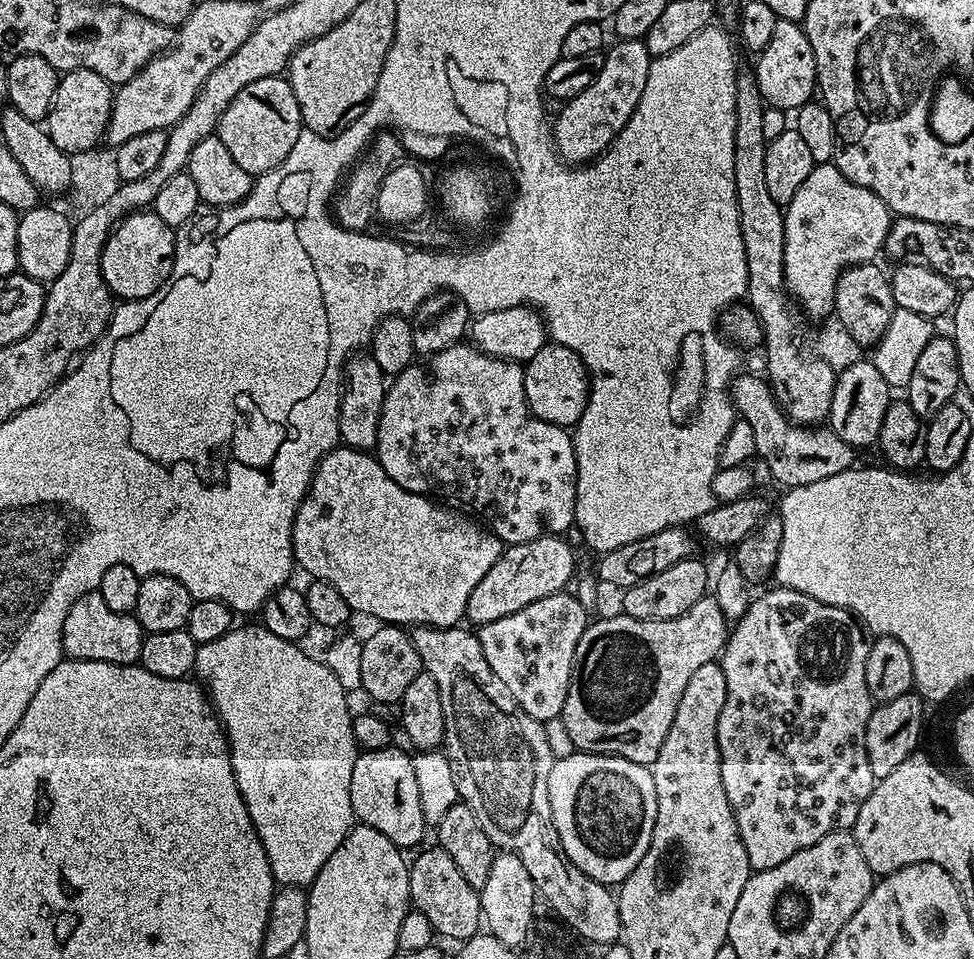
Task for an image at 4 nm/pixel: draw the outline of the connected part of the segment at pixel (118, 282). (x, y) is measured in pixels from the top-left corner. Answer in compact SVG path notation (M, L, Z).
M137 210L112 229L102 250L102 274L113 297L121 301L141 300L154 294L172 273L176 261L176 232L151 210Z

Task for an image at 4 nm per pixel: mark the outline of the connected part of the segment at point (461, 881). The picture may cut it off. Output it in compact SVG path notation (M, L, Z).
M427 848L420 850L425 852L417 851L417 856L410 860L408 894L411 907L430 918L430 926L437 937L445 936L448 940L456 940L455 942L468 940L482 928L480 893L470 886L470 882L466 882L466 878L462 878L458 866L454 866L454 858L450 858L444 848Z

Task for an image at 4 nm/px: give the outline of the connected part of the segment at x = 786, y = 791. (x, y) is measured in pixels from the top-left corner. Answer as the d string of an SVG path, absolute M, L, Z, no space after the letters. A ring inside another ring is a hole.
M772 586L769 592L756 596L744 616L735 621L729 631L728 641L724 643L724 651L718 660L726 674L726 706L722 706L722 714L718 714L718 750L722 762L722 786L726 786L726 798L730 798L740 841L742 846L746 846L746 858L750 858L753 872L782 866L786 858L798 854L798 850L806 850L806 846L814 846L814 842L826 838L826 834L851 829L858 818L858 810L862 810L862 802L870 798L876 779L874 774L870 774L870 758L866 754L866 722L870 722L874 707L872 695L866 686L869 643L865 629L847 608L818 602L818 598L810 598L810 594L783 586Z

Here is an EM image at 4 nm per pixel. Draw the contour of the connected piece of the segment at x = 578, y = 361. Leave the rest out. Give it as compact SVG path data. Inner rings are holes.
M545 342L537 352L527 357L524 369L524 385L526 386L526 402L530 406L533 416L551 424L574 426L582 418L588 405L588 371L580 355L574 350L555 342Z

